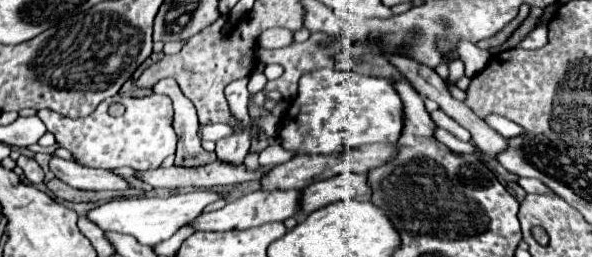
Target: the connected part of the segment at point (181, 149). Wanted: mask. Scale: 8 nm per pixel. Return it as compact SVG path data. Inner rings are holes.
M165 78L153 86L155 94L165 94L173 100L175 116L173 116L173 128L177 132L177 154L175 154L175 164L185 166L185 168L197 168L201 164L209 164L209 160L215 158L213 152L203 150L201 138L199 138L199 122L197 122L197 112L191 100L185 98L181 88L177 86L175 80Z

